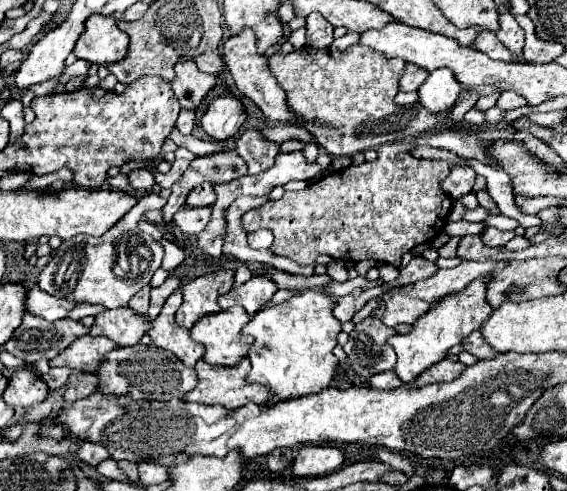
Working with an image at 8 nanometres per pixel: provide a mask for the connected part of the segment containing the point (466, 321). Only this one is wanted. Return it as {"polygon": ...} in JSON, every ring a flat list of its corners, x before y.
{"polygon":[[480,278,472,282,468,288,456,294,448,294,436,306,420,318,420,322,414,324,414,330,410,334,396,334,388,340,388,344,394,348,398,362,394,366,394,374,404,382,412,384,424,370,428,370,432,364,446,358,448,350,456,344,460,344,468,334,476,328,482,328,482,324,492,314,492,308,486,302,486,280]]}

